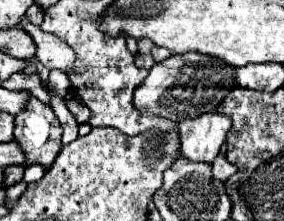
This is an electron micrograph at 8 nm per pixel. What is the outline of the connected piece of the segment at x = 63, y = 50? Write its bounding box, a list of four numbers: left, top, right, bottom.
[20,16,76,72]

